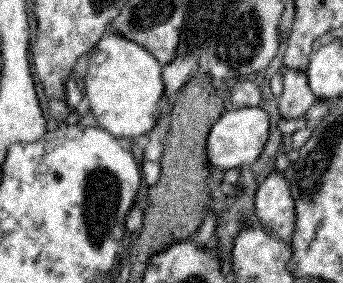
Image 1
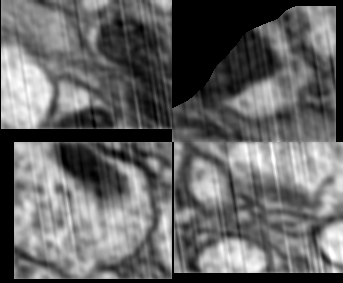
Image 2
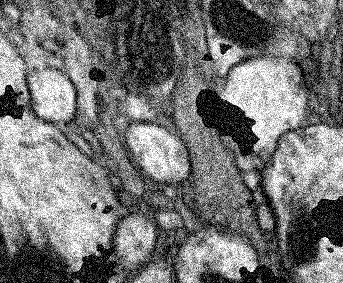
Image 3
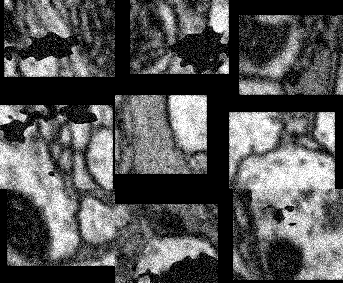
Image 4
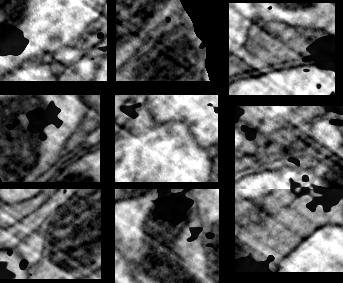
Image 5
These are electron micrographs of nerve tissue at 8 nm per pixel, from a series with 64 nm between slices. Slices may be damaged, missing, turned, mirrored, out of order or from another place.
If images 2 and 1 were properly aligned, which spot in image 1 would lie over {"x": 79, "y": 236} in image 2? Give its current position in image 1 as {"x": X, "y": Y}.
{"x": 46, "y": 177}

